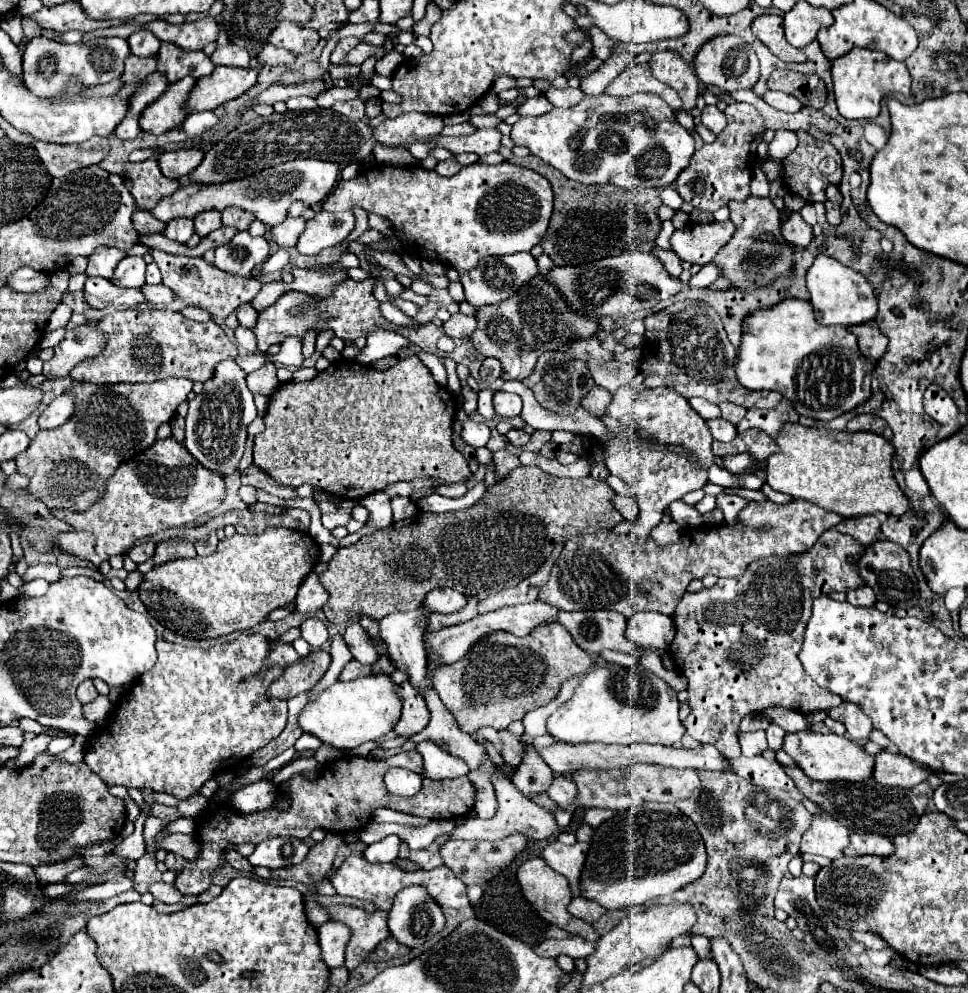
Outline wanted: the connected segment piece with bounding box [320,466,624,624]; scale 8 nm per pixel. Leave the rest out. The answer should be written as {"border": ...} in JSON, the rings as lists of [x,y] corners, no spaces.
{"border":[[[518,466],[504,480],[496,482],[486,496],[472,508],[462,512],[422,512],[418,510],[412,518],[394,522],[386,530],[362,536],[356,544],[340,548],[330,560],[330,568],[320,576],[322,586],[330,594],[322,612],[328,622],[342,624],[350,618],[370,616],[384,618],[386,614],[418,608],[426,594],[434,588],[454,588],[464,596],[476,596],[484,600],[492,596],[494,589],[510,588],[532,576],[552,554],[558,544],[568,542],[572,536],[584,532],[598,532],[620,524],[624,518],[612,506],[616,492],[606,484],[590,476],[586,478],[556,478],[542,472],[536,466]]]}

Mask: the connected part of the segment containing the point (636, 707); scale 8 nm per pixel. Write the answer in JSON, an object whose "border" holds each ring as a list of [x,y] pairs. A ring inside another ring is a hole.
{"border":[[[620,664],[598,668],[582,678],[574,696],[548,718],[548,734],[558,742],[602,742],[602,744],[662,744],[678,746],[684,726],[678,718],[676,692],[658,676],[642,666],[626,668]]]}

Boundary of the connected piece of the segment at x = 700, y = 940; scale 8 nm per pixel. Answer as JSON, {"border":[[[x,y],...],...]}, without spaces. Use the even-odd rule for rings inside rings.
{"border":[[[692,936],[692,948],[696,950],[698,958],[702,960],[710,960],[712,958],[712,952],[710,952],[710,942],[704,938],[704,936]]]}

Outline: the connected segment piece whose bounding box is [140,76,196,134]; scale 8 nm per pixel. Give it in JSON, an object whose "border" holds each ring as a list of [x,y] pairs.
{"border":[[[184,76],[182,80],[170,84],[162,96],[158,96],[152,104],[142,110],[140,128],[150,134],[162,134],[182,124],[186,118],[184,102],[194,82],[196,80],[192,76]]]}

